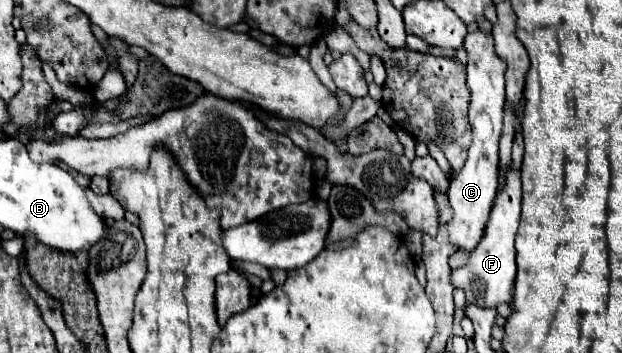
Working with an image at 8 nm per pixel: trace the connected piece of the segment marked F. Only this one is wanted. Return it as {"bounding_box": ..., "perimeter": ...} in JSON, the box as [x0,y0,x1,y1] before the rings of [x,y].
{"bounding_box":[452,168,520,308],"perimeter":[[[510,168],[506,176],[506,188],[498,192],[490,220],[484,230],[484,238],[480,246],[470,254],[470,262],[460,270],[452,270],[452,284],[454,288],[462,288],[466,292],[466,302],[478,308],[498,308],[500,304],[512,302],[514,280],[516,280],[516,252],[514,252],[514,238],[520,222],[520,172]]]}

